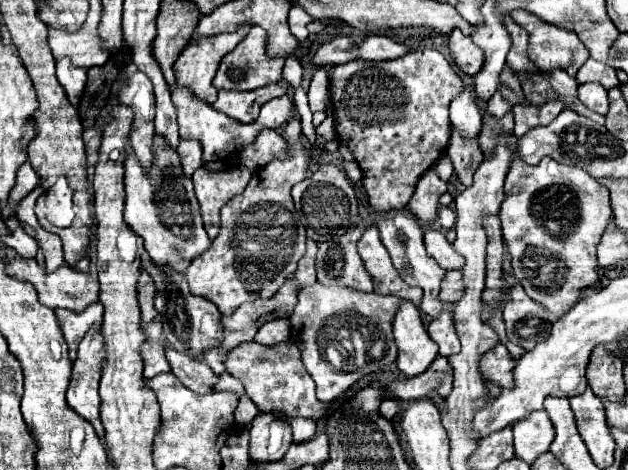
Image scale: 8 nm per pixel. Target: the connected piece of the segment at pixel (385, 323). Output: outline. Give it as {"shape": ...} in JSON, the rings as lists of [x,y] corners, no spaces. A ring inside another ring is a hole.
{"shape":[[[322,283],[304,287],[298,293],[298,305],[290,317],[292,341],[300,349],[308,375],[316,383],[316,397],[320,401],[336,399],[346,387],[352,387],[356,381],[374,375],[396,361],[398,349],[392,337],[392,319],[400,303],[400,297],[394,295],[376,295],[374,291],[364,293]],[[330,347],[340,355],[338,365],[328,359]]]}

